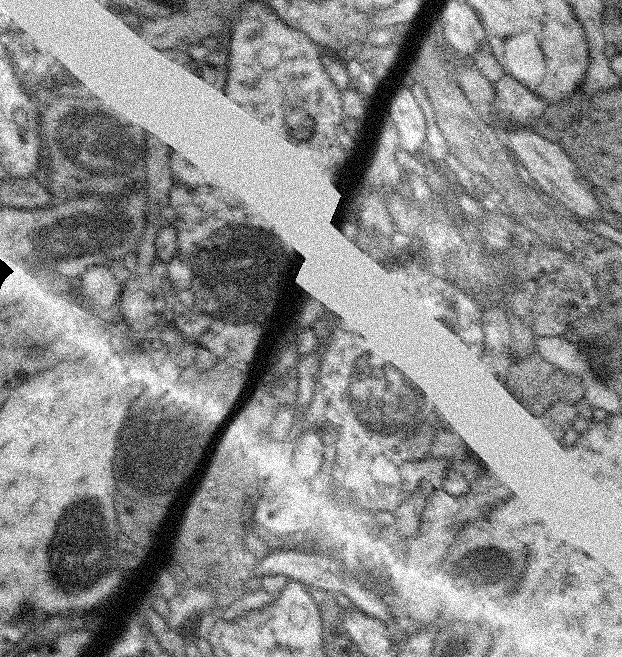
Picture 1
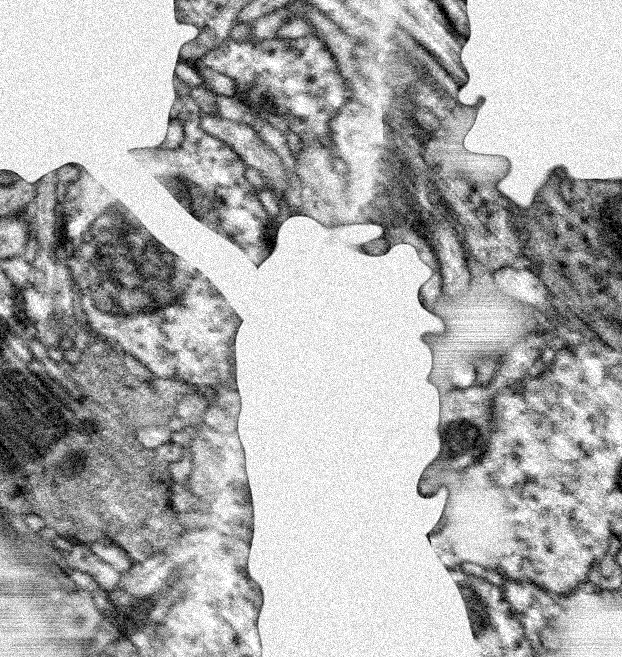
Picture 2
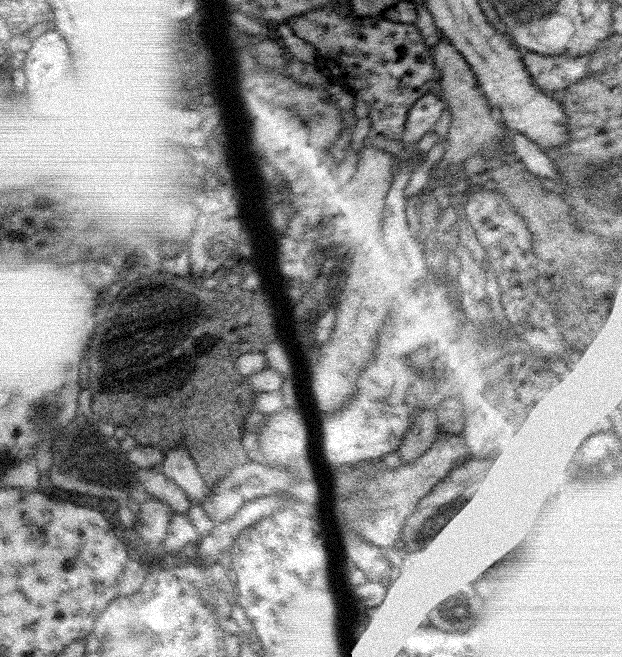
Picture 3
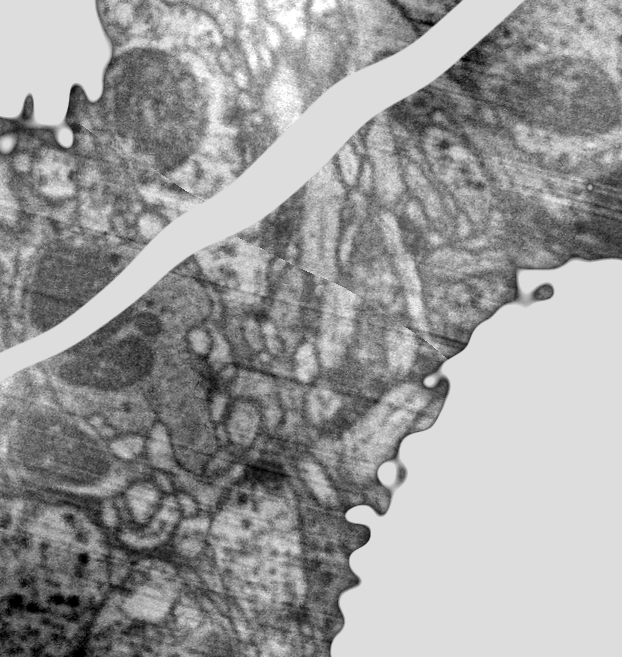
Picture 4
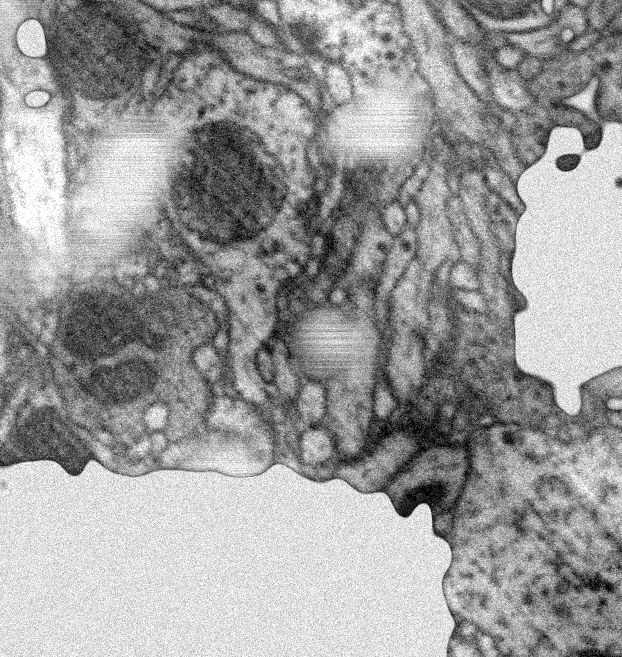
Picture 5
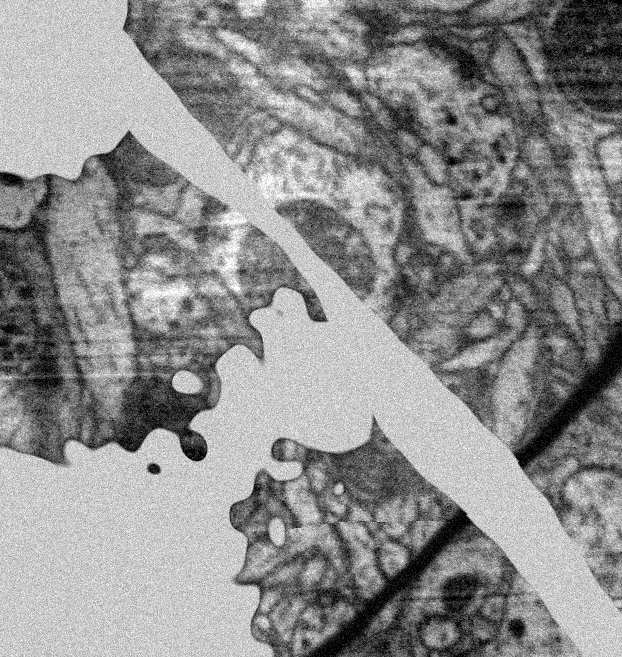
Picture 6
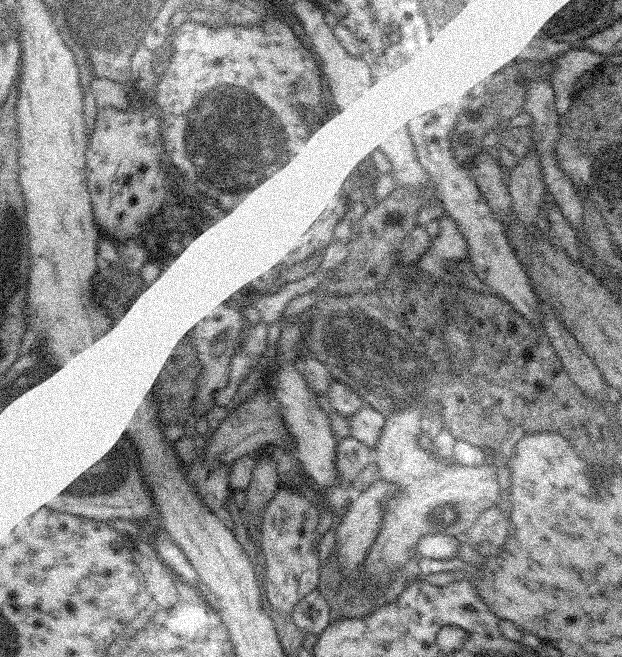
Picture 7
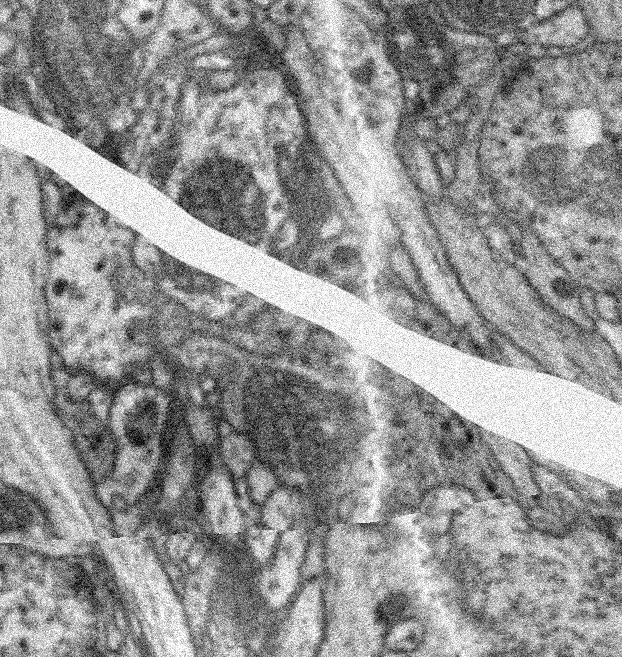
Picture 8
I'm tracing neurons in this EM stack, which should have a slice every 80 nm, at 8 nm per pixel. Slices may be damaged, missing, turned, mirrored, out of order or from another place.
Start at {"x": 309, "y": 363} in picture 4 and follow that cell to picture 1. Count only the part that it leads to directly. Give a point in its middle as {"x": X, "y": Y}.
{"x": 308, "y": 453}

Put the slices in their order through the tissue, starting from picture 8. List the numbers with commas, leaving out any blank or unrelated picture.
8, 7, 6, 5, 4, 3, 2, 1

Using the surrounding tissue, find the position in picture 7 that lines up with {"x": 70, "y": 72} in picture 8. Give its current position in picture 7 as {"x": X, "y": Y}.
{"x": 91, "y": 2}

